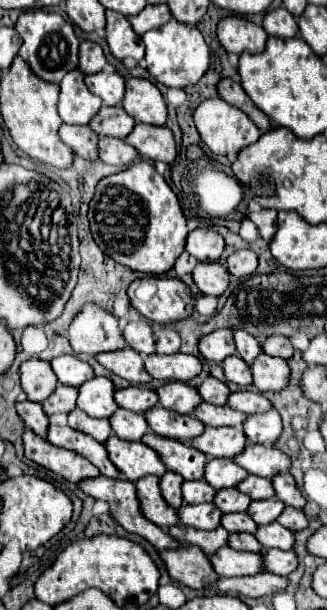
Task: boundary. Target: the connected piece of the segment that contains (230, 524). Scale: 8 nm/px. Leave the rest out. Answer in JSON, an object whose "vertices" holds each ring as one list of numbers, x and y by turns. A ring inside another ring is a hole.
{"vertices":[[231,513,231,515,223,515,221,517,221,525,229,531,229,533,255,533,257,531,257,523,247,515,247,513]]}

